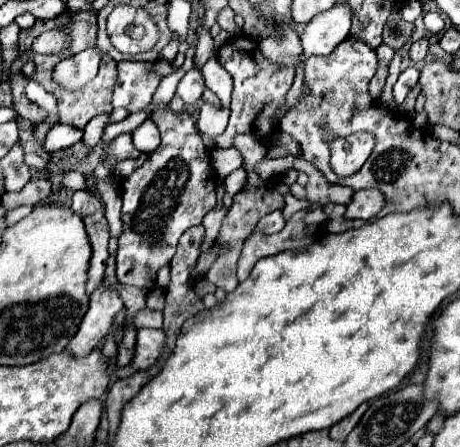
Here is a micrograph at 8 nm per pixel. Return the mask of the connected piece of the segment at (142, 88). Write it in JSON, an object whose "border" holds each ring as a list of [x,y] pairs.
{"border":[[[121,61],[117,63],[117,83],[113,93],[113,107],[125,107],[129,113],[137,113],[149,107],[153,93],[161,83],[161,75],[155,73],[155,61]]]}

